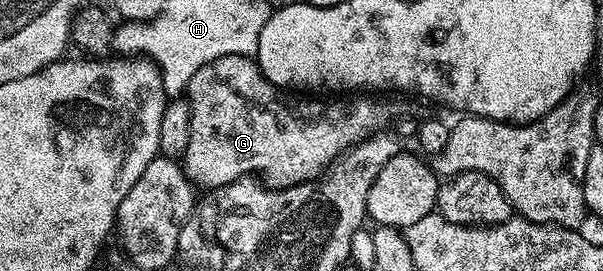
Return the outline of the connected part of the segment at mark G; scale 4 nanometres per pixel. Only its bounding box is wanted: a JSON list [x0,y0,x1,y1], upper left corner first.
[180,55,398,189]

